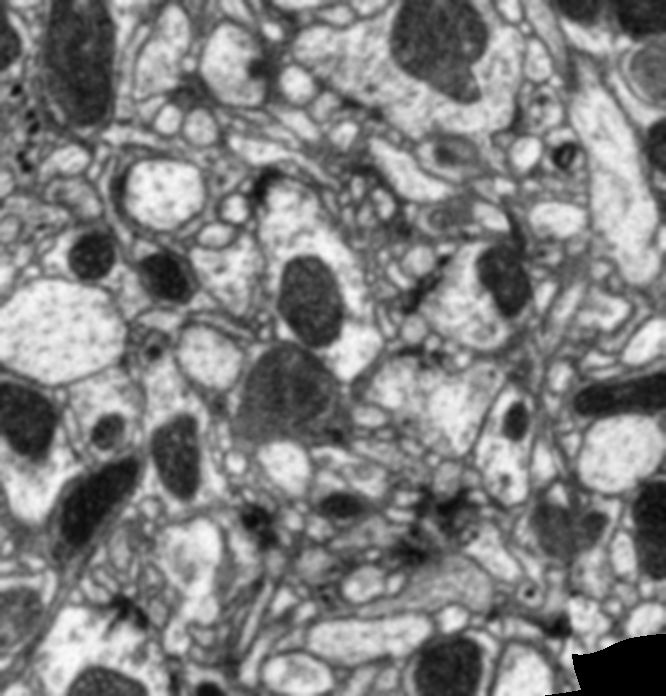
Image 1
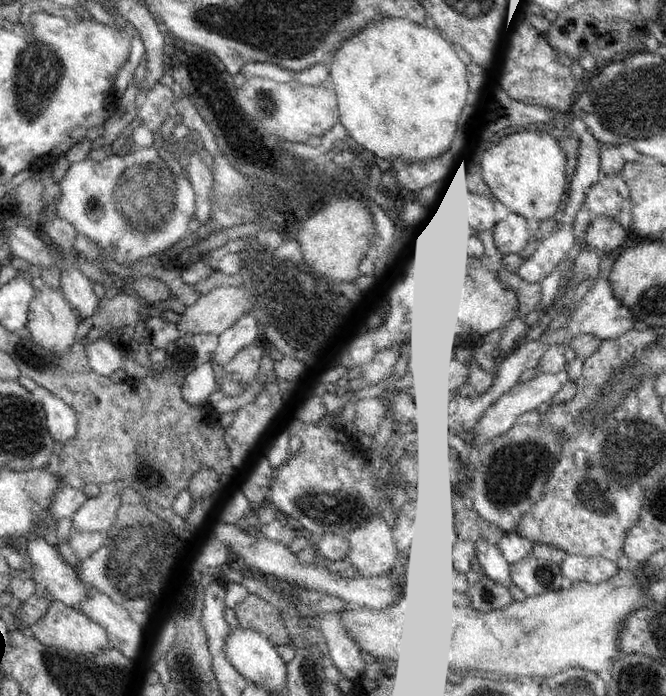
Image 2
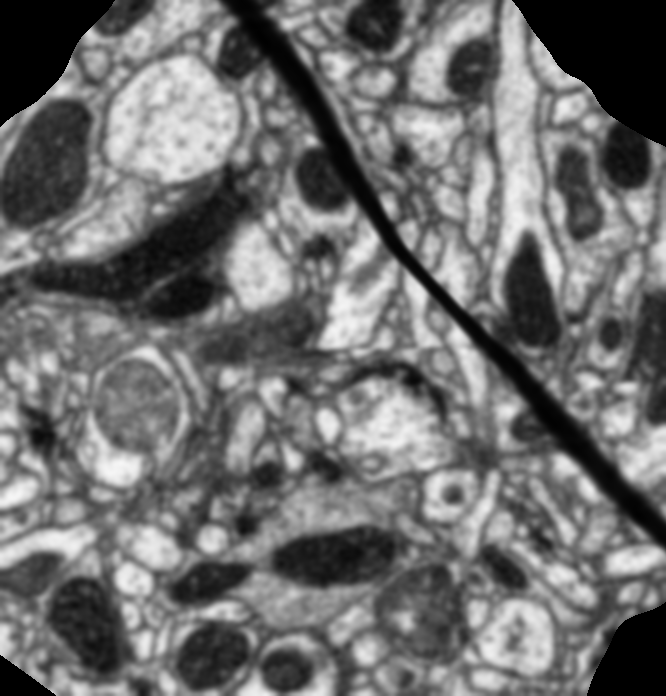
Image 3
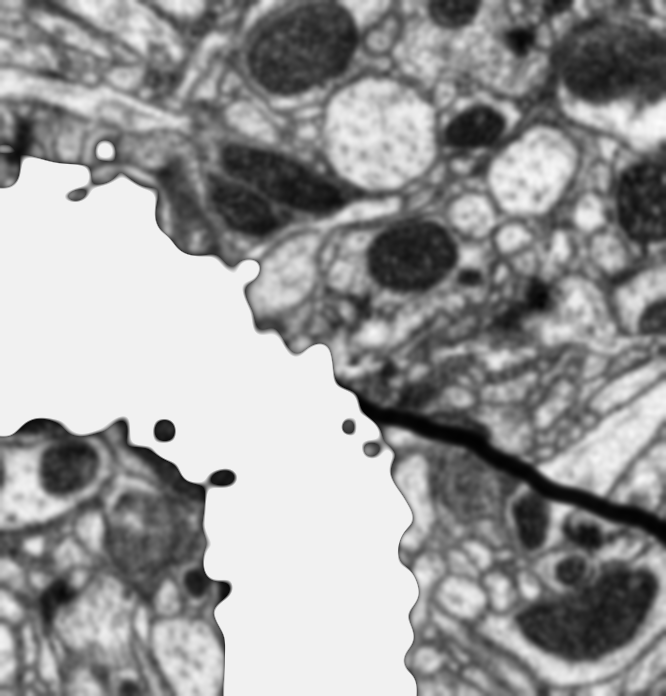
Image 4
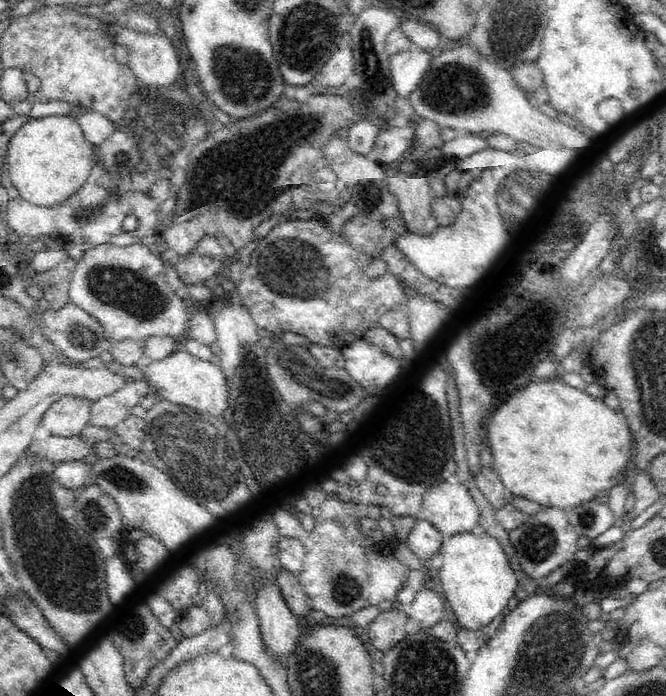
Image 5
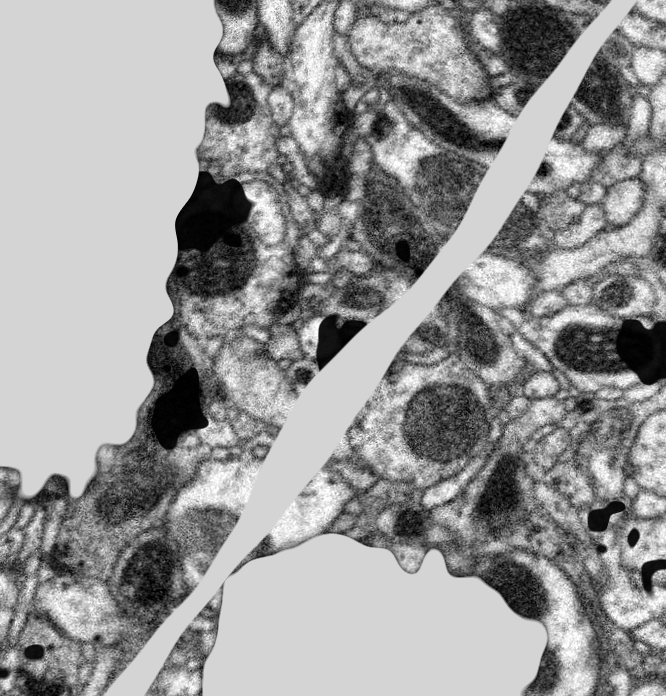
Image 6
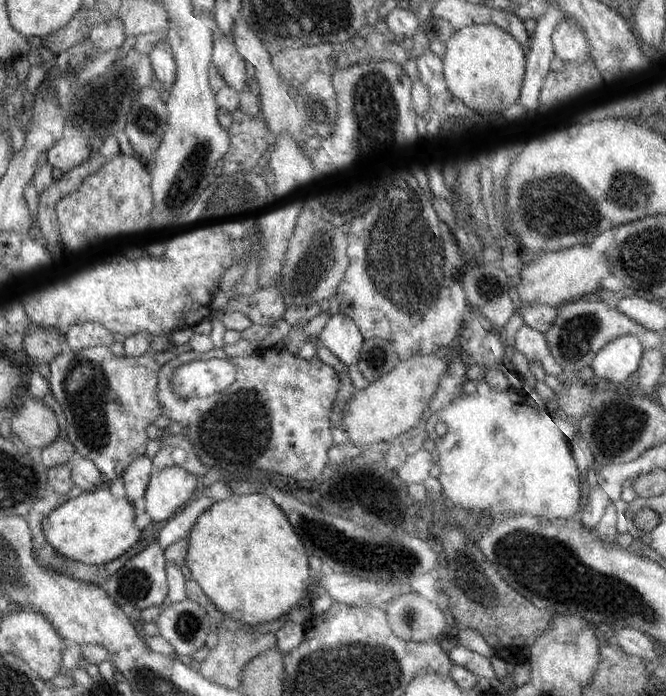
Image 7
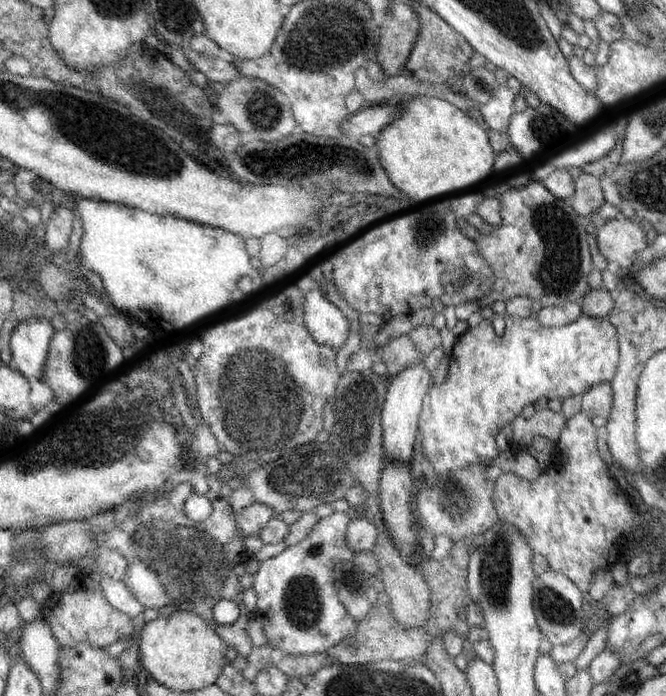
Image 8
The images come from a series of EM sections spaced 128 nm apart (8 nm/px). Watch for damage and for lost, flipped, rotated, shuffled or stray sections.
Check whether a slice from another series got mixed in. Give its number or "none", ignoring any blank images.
none

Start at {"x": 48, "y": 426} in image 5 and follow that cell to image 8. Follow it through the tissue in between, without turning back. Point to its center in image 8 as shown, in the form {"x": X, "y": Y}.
{"x": 484, "y": 686}

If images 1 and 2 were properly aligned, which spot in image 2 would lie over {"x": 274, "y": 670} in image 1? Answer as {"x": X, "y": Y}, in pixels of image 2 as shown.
{"x": 30, "y": 273}

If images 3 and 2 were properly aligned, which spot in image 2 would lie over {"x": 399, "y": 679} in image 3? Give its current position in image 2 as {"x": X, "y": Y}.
{"x": 67, "y": 573}

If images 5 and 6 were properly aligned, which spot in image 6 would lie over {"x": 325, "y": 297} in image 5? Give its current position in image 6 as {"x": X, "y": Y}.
{"x": 416, "y": 409}

